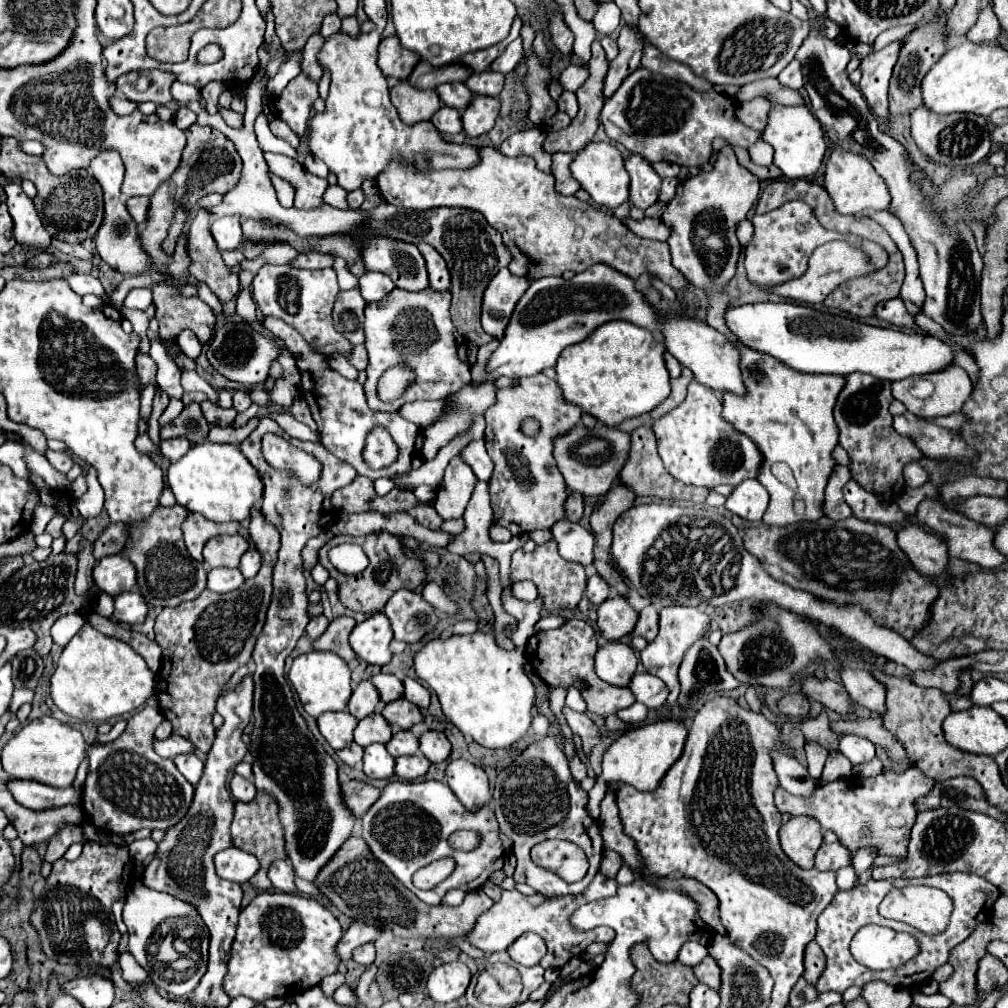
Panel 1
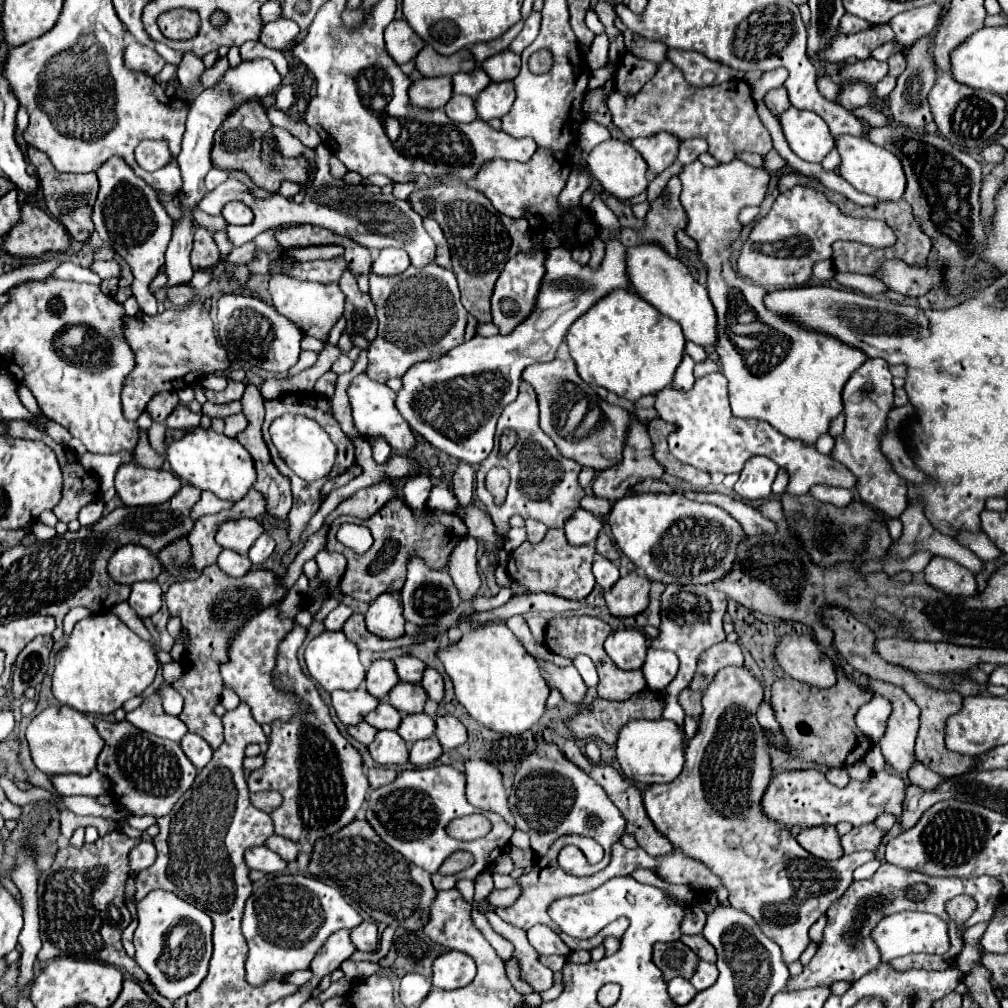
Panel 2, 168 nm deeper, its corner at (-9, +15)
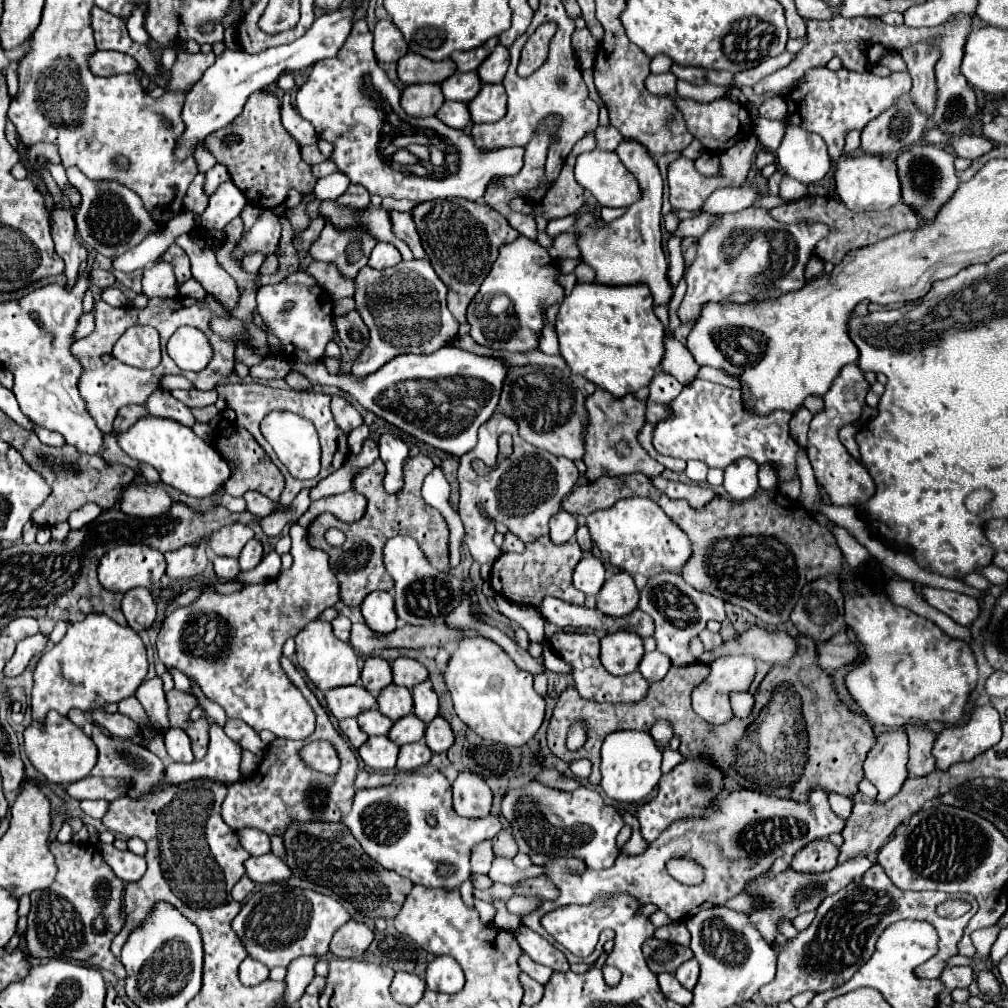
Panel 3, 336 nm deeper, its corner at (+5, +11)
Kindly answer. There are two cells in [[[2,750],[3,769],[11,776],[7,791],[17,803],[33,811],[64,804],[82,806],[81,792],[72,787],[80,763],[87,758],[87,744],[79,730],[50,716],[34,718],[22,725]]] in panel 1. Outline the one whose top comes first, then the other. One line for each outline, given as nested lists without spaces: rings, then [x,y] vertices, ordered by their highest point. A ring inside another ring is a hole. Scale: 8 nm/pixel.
[[[50,716],[27,721],[1,751],[3,769],[11,778],[38,781],[50,787],[68,788],[74,783],[80,763],[87,758],[84,735]]]
[[[9,778],[6,782],[7,791],[13,799],[33,811],[43,808],[61,807],[64,804],[78,804],[82,806],[81,792],[72,786],[68,788],[56,788],[24,779]]]

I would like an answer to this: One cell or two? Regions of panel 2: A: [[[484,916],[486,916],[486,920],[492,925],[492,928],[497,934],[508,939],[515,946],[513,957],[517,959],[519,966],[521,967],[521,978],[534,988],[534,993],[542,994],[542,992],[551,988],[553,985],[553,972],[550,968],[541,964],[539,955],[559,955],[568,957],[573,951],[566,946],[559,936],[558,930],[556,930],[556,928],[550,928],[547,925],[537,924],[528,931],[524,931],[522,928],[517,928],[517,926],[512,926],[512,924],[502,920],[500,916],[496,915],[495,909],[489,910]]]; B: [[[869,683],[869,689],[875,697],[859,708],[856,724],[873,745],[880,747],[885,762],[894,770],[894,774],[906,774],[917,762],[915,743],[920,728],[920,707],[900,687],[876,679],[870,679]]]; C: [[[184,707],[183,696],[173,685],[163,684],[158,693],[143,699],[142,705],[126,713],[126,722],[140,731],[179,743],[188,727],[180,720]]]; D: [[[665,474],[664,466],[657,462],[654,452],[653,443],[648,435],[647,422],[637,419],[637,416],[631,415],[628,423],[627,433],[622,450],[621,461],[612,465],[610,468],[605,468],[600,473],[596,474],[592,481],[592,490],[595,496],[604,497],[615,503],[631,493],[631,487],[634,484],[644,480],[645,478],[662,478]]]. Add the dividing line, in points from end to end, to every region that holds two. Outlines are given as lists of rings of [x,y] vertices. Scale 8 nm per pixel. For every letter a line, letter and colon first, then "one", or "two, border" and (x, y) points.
A: two, border (527, 931), (527, 941), (539, 954)
B: two, border (875, 696), (886, 697), (892, 708), (877, 744)
C: two, border (158, 693), (160, 707), (163, 711), (178, 717)
D: one

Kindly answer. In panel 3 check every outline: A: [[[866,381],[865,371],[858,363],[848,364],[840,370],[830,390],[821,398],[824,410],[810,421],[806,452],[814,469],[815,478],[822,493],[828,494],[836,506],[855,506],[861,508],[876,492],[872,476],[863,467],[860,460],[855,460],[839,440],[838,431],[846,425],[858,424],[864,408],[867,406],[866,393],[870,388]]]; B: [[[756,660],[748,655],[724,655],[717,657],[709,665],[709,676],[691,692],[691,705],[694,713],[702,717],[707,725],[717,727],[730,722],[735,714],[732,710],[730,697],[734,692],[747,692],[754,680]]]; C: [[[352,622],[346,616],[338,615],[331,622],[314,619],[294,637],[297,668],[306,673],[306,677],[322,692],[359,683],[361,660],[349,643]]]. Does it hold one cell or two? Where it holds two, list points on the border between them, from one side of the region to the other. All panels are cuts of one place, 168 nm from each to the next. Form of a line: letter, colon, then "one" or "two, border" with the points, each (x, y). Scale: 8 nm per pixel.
A: one
B: one
C: two, border (330, 622), (331, 631), (340, 639), (348, 641)

